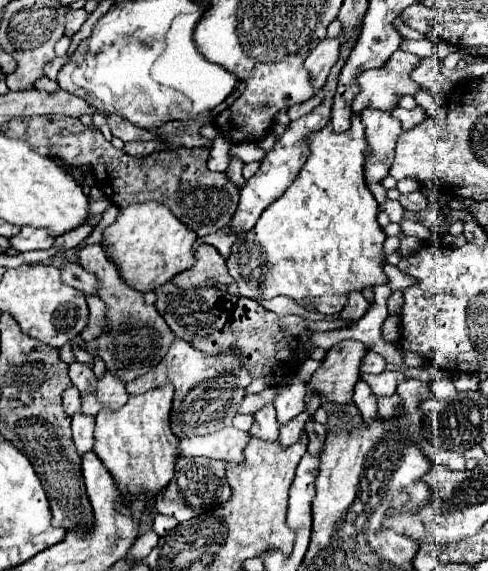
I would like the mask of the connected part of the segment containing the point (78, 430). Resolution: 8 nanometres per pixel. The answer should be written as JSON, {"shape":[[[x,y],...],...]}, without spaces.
{"shape":[[[75,413],[73,415],[73,443],[79,455],[91,451],[93,447],[93,429],[95,429],[95,417],[93,415],[83,415]]]}

